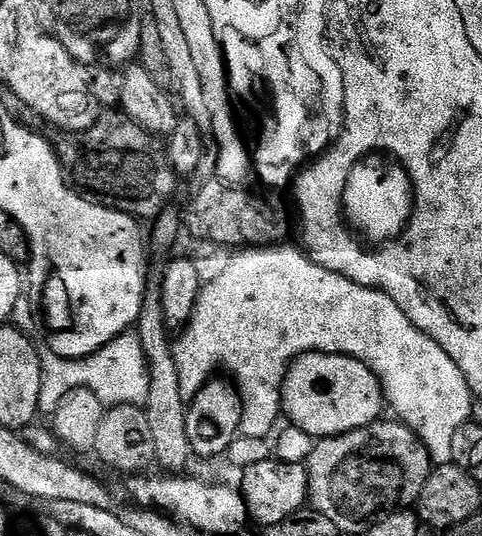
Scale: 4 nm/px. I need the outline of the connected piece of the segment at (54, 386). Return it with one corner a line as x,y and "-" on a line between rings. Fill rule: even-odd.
137,334
117,335
112,342
104,345
96,354
89,355
86,359
61,359
59,355
43,354
42,392
38,402
39,412
52,413
56,409
60,397
64,397
64,393
72,390
73,387
87,387
89,391
96,393
96,397
100,397
100,401
107,408
115,407
121,403
145,404
148,397
148,389
150,388
150,371
146,367
144,349
140,345

